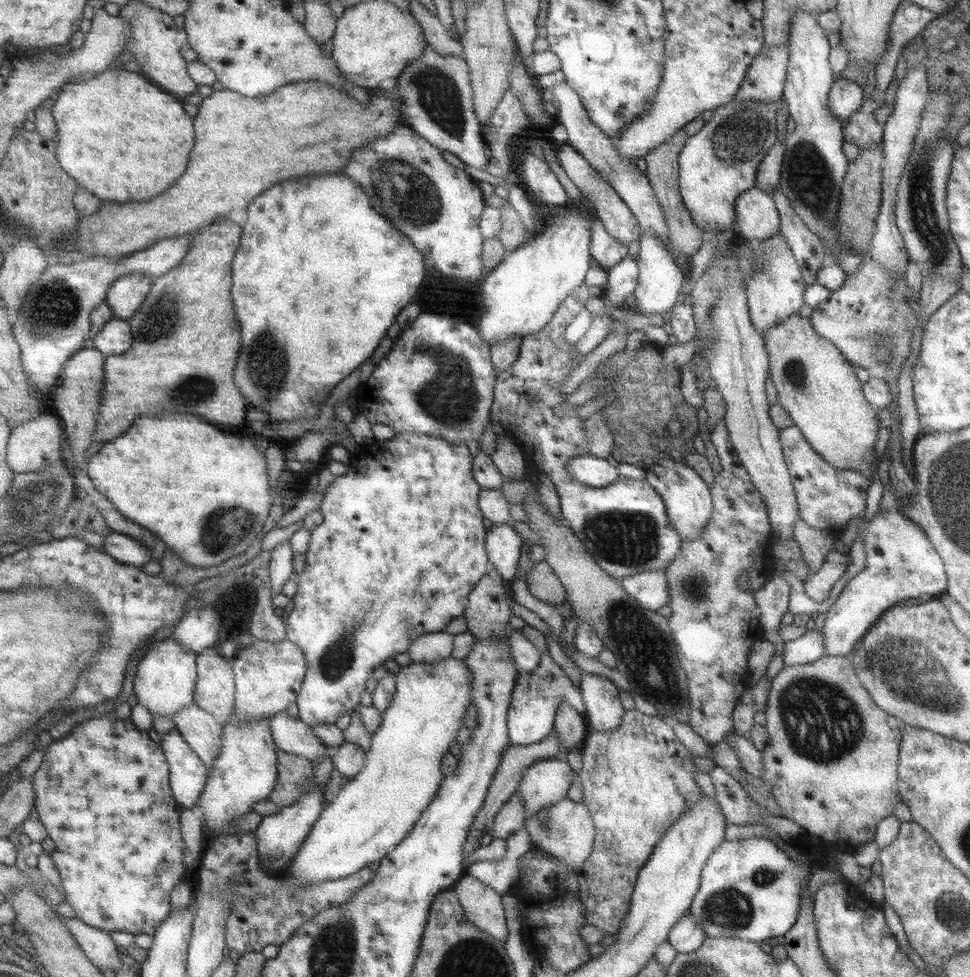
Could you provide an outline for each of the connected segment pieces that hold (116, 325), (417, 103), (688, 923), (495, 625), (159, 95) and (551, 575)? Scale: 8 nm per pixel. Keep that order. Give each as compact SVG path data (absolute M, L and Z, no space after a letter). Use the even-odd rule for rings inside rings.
M115 317L107 327L93 338L93 344L106 356L120 356L132 350L135 334L131 321Z
M427 42L423 55L404 68L397 79L398 96L407 116L406 125L422 139L448 150L464 164L486 171L488 157L484 150L481 125L474 111L474 86L470 83L470 68L464 55L442 56Z
M689 909L669 930L668 941L679 953L691 953L700 948L706 937L707 934L695 922Z
M490 566L468 595L463 617L477 640L501 638L509 630L512 598L506 595L504 584L508 582Z
M109 70L100 73L97 77L91 78L86 83L70 83L61 88L61 95L52 109L58 119L61 140L59 148L59 158L66 172L77 178L78 184L82 184L84 188L92 190L96 196L100 196L102 200L118 200L118 203L132 203L133 201L150 201L156 196L161 196L164 192L168 192L176 180L180 180L190 166L193 156L192 150L197 146L197 127L195 118L188 114L188 110L184 108L186 103L183 98L169 93L163 87L150 81L144 74L136 72L128 72L128 70Z
M545 561L534 563L534 568L527 573L527 585L531 595L554 606L562 605L567 598L562 582Z

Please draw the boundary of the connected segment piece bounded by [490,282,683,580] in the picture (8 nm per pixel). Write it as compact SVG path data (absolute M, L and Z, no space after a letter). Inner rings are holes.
M584 282L575 288L562 301L552 320L544 328L541 328L536 334L528 334L524 337L516 362L506 372L500 372L497 375L490 418L497 439L505 436L523 450L528 466L528 472L523 478L533 482L534 472L537 472L539 468L539 472L545 474L554 483L561 502L563 518L568 521L569 527L584 543L598 566L601 566L614 579L622 580L646 571L666 571L668 565L678 557L683 541L668 520L663 497L652 488L647 479L638 480L620 476L612 484L596 488L575 479L568 470L567 464L571 458L590 453L585 420L578 415L580 405L573 406L564 403L567 396L561 391L563 384L583 359L578 360L571 357L575 354L575 349L564 339L564 330L591 298L588 295L588 287Z

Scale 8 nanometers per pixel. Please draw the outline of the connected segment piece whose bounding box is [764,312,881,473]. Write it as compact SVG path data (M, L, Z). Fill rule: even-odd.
M798 312L768 329L764 336L764 348L770 357L769 376L776 385L779 404L787 410L808 444L836 470L862 473L862 464L876 464L879 459L874 453L874 446L881 428L878 409L868 402L863 382L858 379L854 365L848 362L844 354L832 342L822 338L814 330L810 319L802 319Z

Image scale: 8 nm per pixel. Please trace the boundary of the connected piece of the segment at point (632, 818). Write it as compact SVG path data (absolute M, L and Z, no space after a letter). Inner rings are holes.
M636 709L626 710L616 730L588 732L581 746L583 767L577 773L584 789L581 803L586 805L593 818L595 845L580 872L579 896L585 904L585 922L606 935L618 932L629 909L639 870L648 862L654 847L695 802L703 799L704 794L696 783L698 768L690 755L671 722Z

